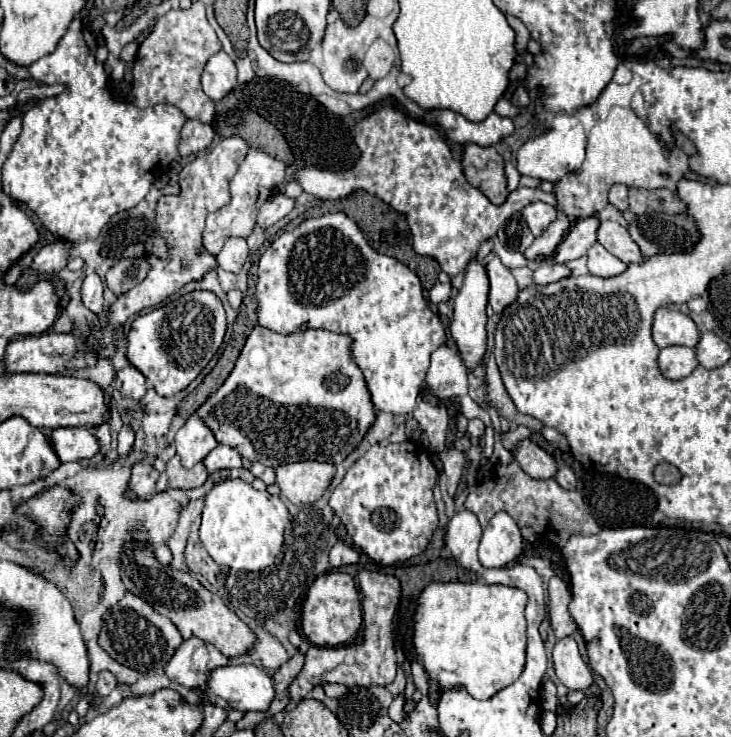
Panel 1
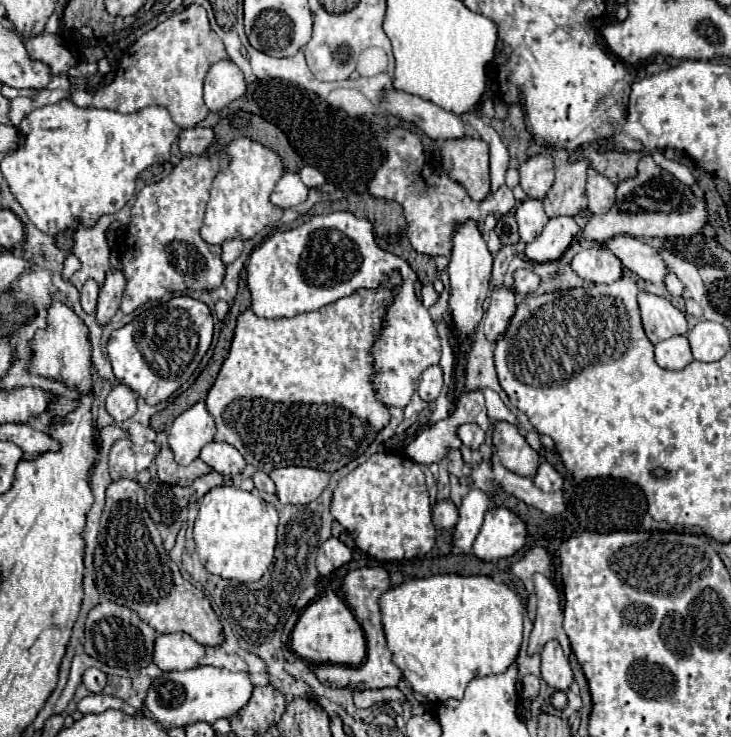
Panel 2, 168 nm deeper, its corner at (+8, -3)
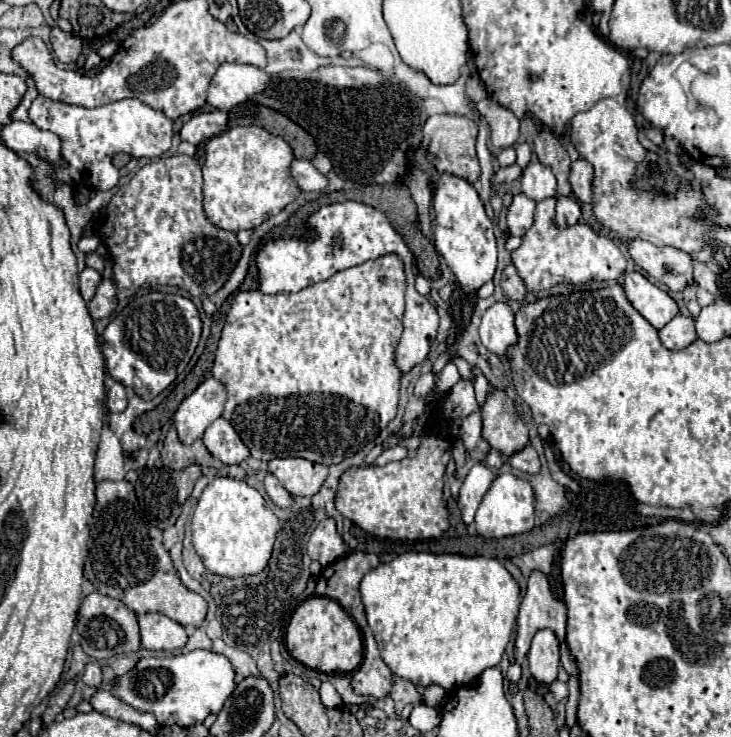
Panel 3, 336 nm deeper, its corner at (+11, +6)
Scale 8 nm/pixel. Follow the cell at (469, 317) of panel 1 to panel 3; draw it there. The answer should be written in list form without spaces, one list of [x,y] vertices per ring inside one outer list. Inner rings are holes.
[[[442,174],[434,182],[432,236],[436,250],[444,256],[464,292],[476,292],[484,282],[492,280],[498,264],[494,224],[486,216],[484,204],[468,180],[454,174]]]

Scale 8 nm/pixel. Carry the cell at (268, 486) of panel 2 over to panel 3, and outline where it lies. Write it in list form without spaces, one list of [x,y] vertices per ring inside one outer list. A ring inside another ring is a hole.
[[[272,474],[266,476],[264,486],[266,486],[266,492],[268,492],[268,496],[272,498],[272,502],[274,502],[276,506],[280,506],[280,508],[290,508],[290,506],[294,504],[294,496],[292,496],[288,490],[284,490],[284,488],[280,486],[280,482],[278,482]]]

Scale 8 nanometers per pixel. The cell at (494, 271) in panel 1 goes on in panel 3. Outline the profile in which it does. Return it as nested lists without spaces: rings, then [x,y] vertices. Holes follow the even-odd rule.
[[[506,302],[492,304],[482,316],[480,324],[480,340],[482,344],[498,354],[502,362],[510,362],[508,348],[516,344],[516,328],[514,328],[514,312]]]

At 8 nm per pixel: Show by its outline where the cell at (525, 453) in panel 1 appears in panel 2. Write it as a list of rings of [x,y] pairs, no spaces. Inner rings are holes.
[[[495,423],[495,429],[493,429],[493,447],[495,447],[495,453],[499,455],[499,459],[501,459],[501,455],[503,455],[503,465],[509,469],[509,471],[513,471],[513,473],[517,473],[517,475],[525,475],[525,477],[535,477],[535,473],[537,473],[537,469],[539,469],[539,455],[537,455],[537,451],[533,451],[529,445],[527,445],[527,441],[523,439],[523,435],[519,433],[519,429],[517,427],[513,427],[513,425],[509,425],[509,423]]]

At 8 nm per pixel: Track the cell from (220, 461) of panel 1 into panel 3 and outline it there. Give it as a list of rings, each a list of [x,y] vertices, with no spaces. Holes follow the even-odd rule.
[[[224,418],[214,420],[212,426],[206,428],[204,446],[212,456],[220,458],[224,464],[240,464],[242,460],[250,458],[246,444],[240,440],[232,424],[228,424],[228,420]]]

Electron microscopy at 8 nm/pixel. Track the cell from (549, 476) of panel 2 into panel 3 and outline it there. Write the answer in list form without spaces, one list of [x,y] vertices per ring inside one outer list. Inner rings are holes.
[[[524,446],[522,450],[510,454],[506,458],[506,464],[510,464],[512,468],[520,470],[520,472],[528,472],[528,474],[538,474],[540,472],[540,458],[538,452],[534,450],[534,446]]]

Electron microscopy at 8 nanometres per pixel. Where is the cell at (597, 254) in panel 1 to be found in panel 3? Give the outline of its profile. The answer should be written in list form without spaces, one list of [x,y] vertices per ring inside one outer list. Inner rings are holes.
[[[546,198],[536,206],[536,220],[524,234],[520,248],[512,252],[512,264],[516,266],[526,290],[540,292],[556,284],[584,284],[588,280],[618,280],[624,274],[626,258],[618,244],[606,236],[596,234],[586,222],[560,228],[554,224],[556,198]]]

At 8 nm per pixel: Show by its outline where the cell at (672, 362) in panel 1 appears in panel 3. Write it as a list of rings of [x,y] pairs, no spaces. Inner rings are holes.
[[[674,316],[662,330],[660,340],[668,350],[682,350],[696,340],[696,328],[692,316]]]

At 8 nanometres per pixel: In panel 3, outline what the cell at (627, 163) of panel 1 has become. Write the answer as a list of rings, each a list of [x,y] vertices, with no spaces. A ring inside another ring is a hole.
[[[540,132],[534,140],[534,152],[544,166],[550,166],[556,180],[558,180],[558,196],[570,196],[568,172],[570,172],[570,158],[559,139],[550,132]]]

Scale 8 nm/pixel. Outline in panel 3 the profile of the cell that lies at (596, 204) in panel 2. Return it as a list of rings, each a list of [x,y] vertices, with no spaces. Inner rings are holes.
[[[586,160],[572,162],[568,182],[570,182],[572,194],[584,204],[592,204],[592,172],[594,170]]]

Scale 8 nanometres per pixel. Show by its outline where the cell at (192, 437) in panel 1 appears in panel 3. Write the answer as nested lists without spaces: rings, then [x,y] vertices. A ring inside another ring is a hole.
[[[206,378],[182,404],[174,414],[174,426],[178,430],[178,438],[184,444],[190,444],[202,438],[204,430],[222,416],[226,404],[226,388],[216,378]]]

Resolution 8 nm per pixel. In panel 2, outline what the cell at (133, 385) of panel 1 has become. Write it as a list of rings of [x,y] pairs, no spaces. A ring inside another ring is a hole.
[[[117,383],[111,393],[107,395],[107,411],[109,415],[117,421],[117,423],[123,423],[127,417],[131,417],[137,409],[137,393],[123,385],[123,383]]]

